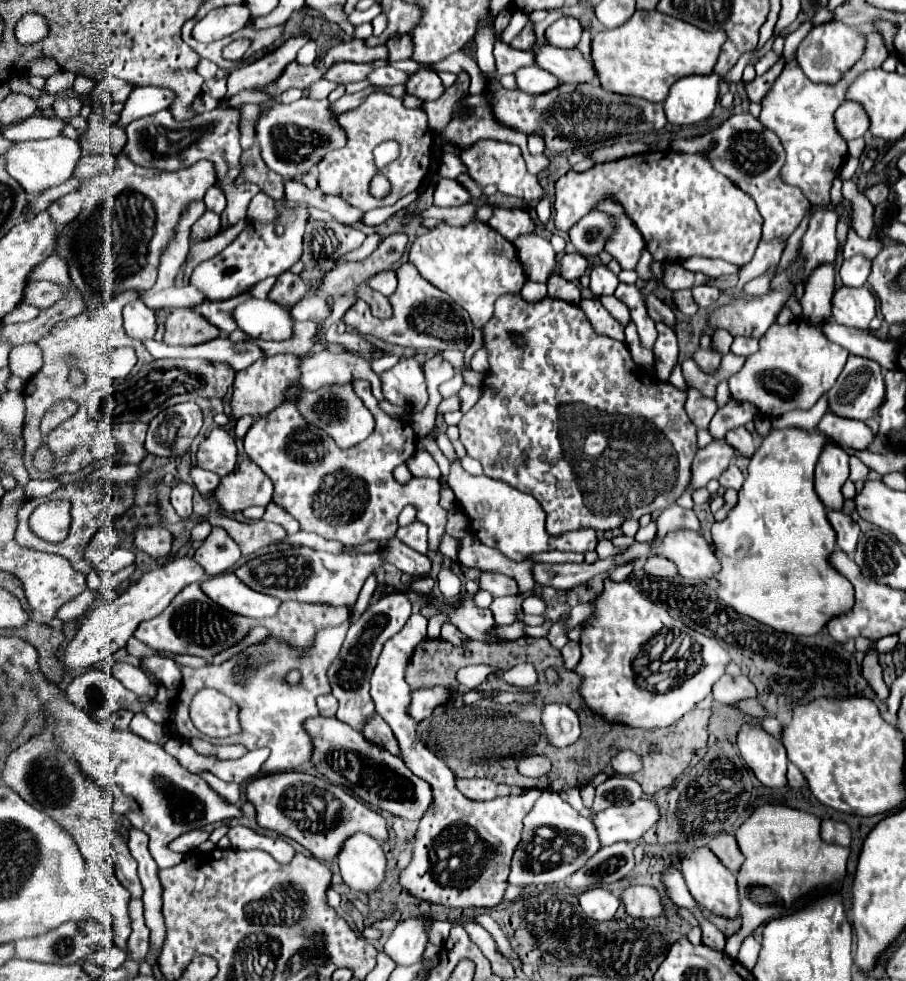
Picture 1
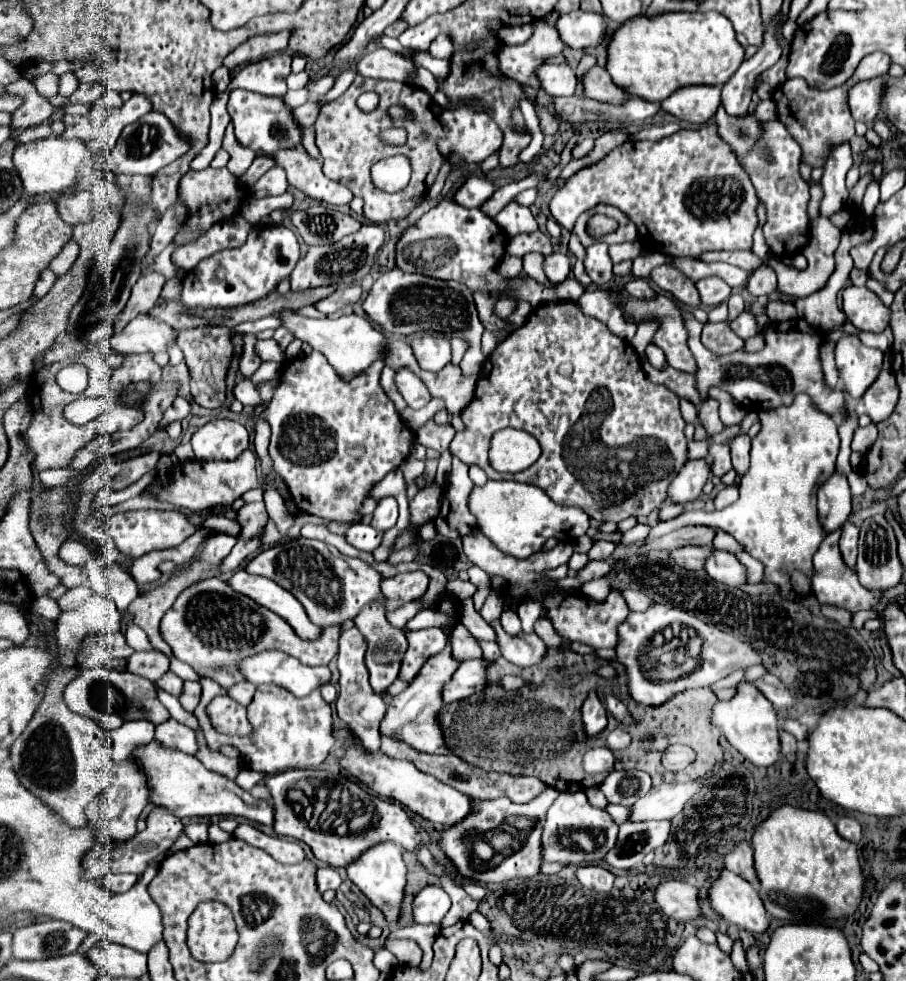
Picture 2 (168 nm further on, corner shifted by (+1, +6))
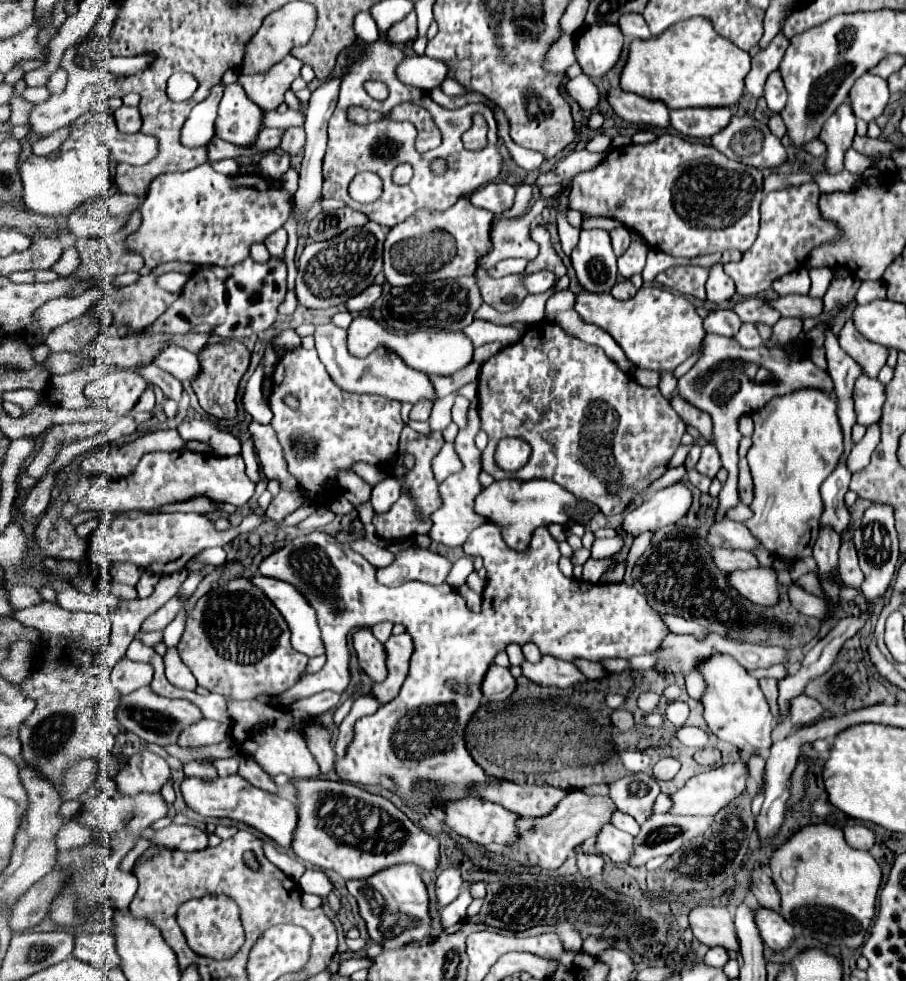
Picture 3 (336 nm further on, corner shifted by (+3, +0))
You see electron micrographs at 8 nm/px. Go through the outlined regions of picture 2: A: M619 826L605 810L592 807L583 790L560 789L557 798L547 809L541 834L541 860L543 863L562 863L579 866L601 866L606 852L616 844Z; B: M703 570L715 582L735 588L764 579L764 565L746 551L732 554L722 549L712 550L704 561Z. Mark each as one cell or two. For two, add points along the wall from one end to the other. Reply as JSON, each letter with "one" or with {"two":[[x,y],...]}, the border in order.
{"A":"one","B":{"two":[[733,553],[746,571],[745,582]]}}

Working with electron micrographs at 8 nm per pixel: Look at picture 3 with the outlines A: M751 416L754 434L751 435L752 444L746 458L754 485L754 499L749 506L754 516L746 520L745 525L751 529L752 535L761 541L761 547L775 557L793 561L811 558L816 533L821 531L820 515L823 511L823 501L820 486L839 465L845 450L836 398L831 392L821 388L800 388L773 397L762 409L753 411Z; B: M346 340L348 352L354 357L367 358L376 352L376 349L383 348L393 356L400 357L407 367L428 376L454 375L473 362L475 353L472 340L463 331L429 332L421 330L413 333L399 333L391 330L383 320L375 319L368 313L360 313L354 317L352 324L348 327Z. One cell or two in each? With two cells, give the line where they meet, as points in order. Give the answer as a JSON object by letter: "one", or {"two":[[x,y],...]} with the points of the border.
{"A":"one","B":"one"}

